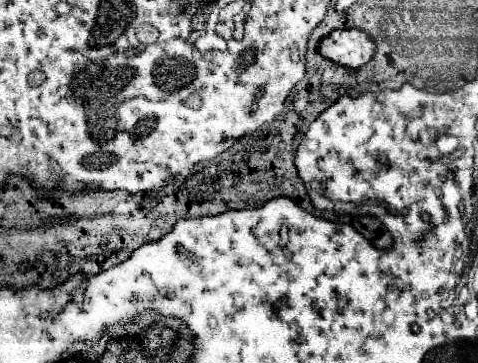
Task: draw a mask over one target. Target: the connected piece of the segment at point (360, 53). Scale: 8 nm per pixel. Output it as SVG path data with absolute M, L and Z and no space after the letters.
M335 29L329 33L321 45L319 53L339 65L359 69L369 63L377 51L377 43L363 29Z

